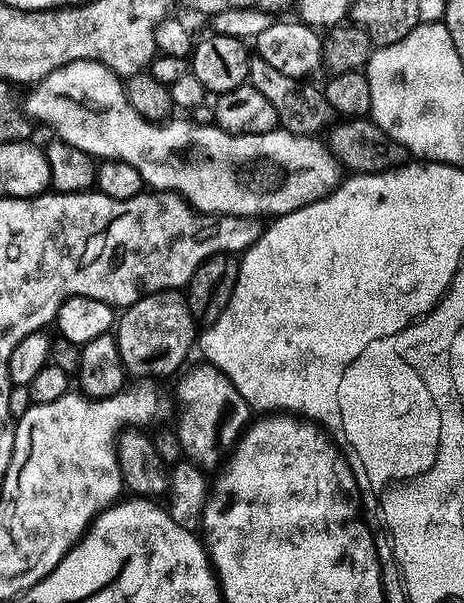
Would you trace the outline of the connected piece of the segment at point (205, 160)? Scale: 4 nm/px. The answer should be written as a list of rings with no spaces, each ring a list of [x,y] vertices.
[[[72,61],[71,63],[67,63],[63,67],[51,71],[51,75],[47,75],[42,81],[36,82],[26,93],[29,94],[26,97],[24,94],[23,97],[23,108],[25,112],[33,118],[34,122],[41,124],[42,121],[47,128],[54,129],[57,132],[54,133],[56,140],[71,143],[71,147],[79,147],[79,151],[88,153],[94,159],[122,161],[131,167],[135,167],[135,171],[139,171],[142,182],[150,190],[159,193],[178,193],[192,209],[196,209],[199,213],[216,213],[218,215],[231,215],[234,213],[236,217],[252,217],[254,219],[282,217],[291,211],[299,211],[299,207],[307,207],[307,203],[315,203],[319,199],[323,199],[332,189],[337,188],[343,180],[343,166],[341,162],[329,150],[328,144],[320,136],[304,137],[303,135],[295,135],[291,131],[280,127],[271,131],[263,131],[259,135],[228,133],[220,129],[215,123],[204,125],[201,121],[188,121],[185,118],[188,116],[185,115],[174,115],[167,121],[159,122],[143,119],[143,115],[139,115],[139,111],[135,111],[135,107],[131,107],[131,103],[125,94],[122,78],[118,77],[116,73],[113,73],[107,66],[98,61]]]

